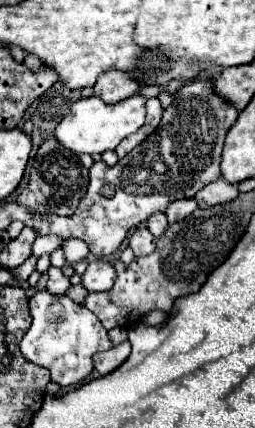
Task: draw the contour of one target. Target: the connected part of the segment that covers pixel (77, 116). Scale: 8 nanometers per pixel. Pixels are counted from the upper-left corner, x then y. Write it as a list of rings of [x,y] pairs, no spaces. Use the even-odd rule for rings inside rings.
[[[133,95],[125,101],[119,101],[117,105],[107,105],[97,97],[79,99],[71,111],[61,119],[61,123],[55,127],[53,137],[75,155],[95,155],[103,153],[107,149],[115,149],[125,137],[135,133],[145,121],[145,97]]]

